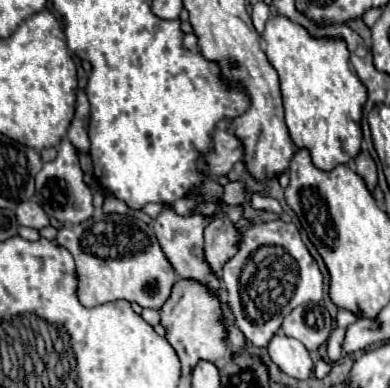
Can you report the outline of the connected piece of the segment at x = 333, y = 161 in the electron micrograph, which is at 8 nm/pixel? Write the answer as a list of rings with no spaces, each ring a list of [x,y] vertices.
[[[272,16],[266,22],[266,30],[262,38],[266,42],[266,56],[280,76],[286,126],[296,148],[306,148],[312,156],[314,166],[326,172],[334,170],[340,164],[350,164],[352,158],[360,154],[360,144],[362,144],[360,120],[362,120],[362,106],[366,102],[368,90],[358,80],[358,76],[352,74],[348,68],[350,54],[346,44],[342,40],[332,40],[332,38],[316,40],[302,26],[286,20],[284,16]]]

